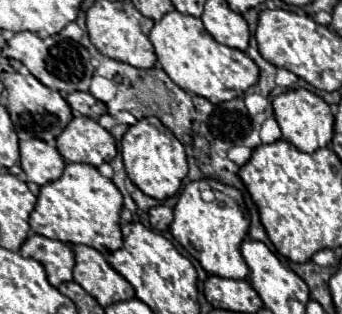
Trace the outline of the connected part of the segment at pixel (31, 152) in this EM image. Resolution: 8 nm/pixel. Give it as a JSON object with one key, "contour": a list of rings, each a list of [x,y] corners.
{"contour":[[[27,139],[19,143],[21,149],[21,169],[27,175],[27,181],[37,185],[51,183],[61,177],[65,161],[59,151],[41,139]]]}

